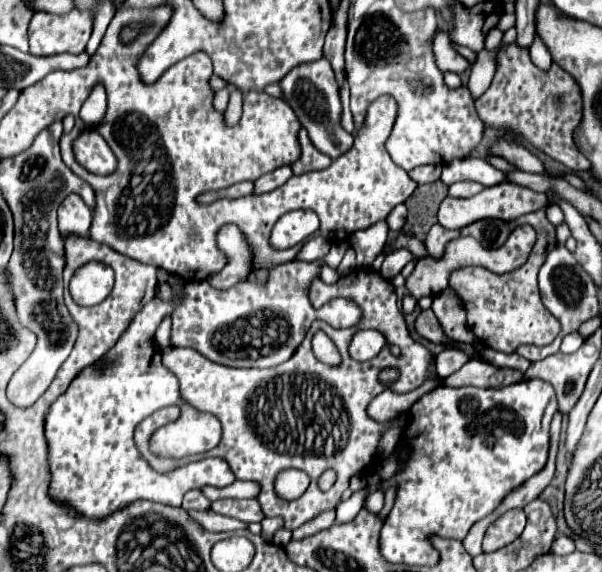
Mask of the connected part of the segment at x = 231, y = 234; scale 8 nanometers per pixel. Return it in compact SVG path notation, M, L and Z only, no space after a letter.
M233 224L223 226L219 230L217 240L219 240L219 248L227 254L229 262L221 272L213 274L209 278L209 282L215 288L225 290L237 282L241 282L241 278L247 278L247 274L251 274L251 256L249 256L251 252L247 248L247 242L245 242L241 230Z

